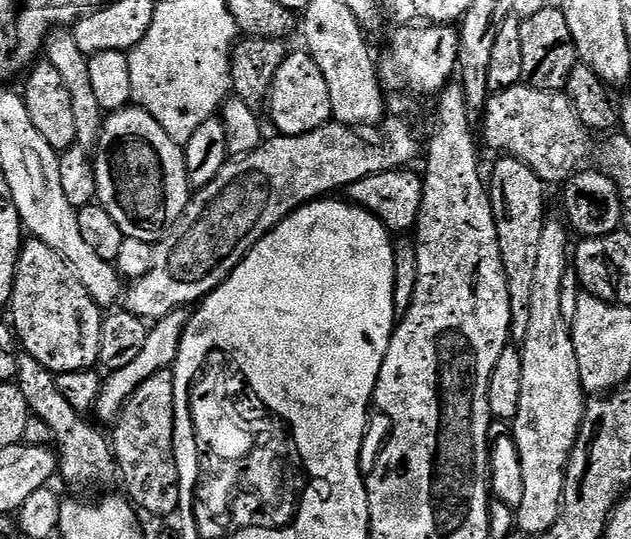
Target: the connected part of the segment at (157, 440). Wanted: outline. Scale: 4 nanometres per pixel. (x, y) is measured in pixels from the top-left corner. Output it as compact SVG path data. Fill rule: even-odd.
M170 368L146 379L140 389L128 398L125 408L114 422L115 437L113 448L121 481L127 484L126 496L144 514L152 513L155 517L167 517L179 511L179 472L175 462L175 375Z

